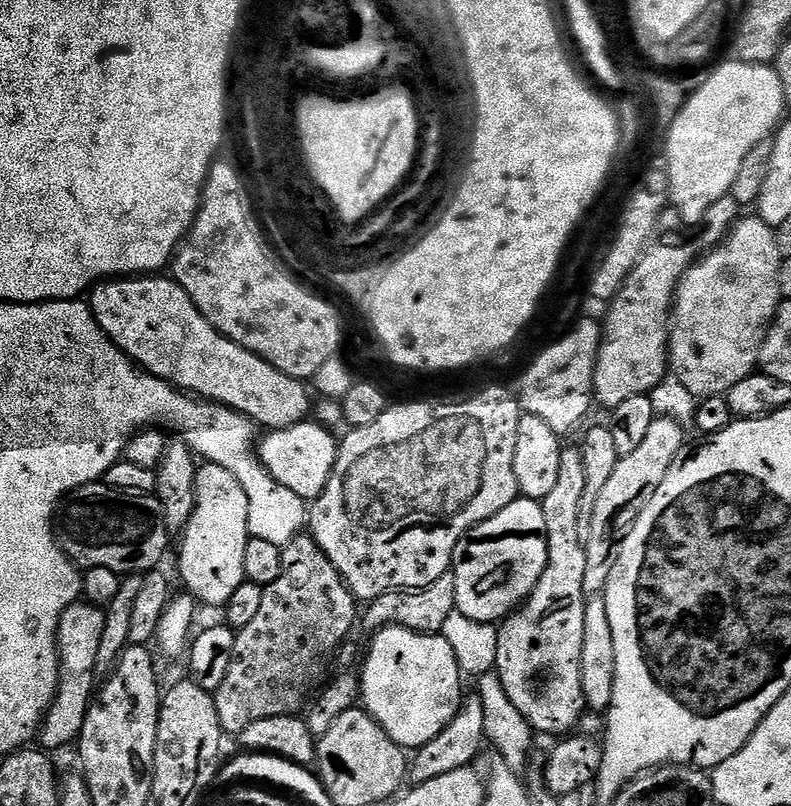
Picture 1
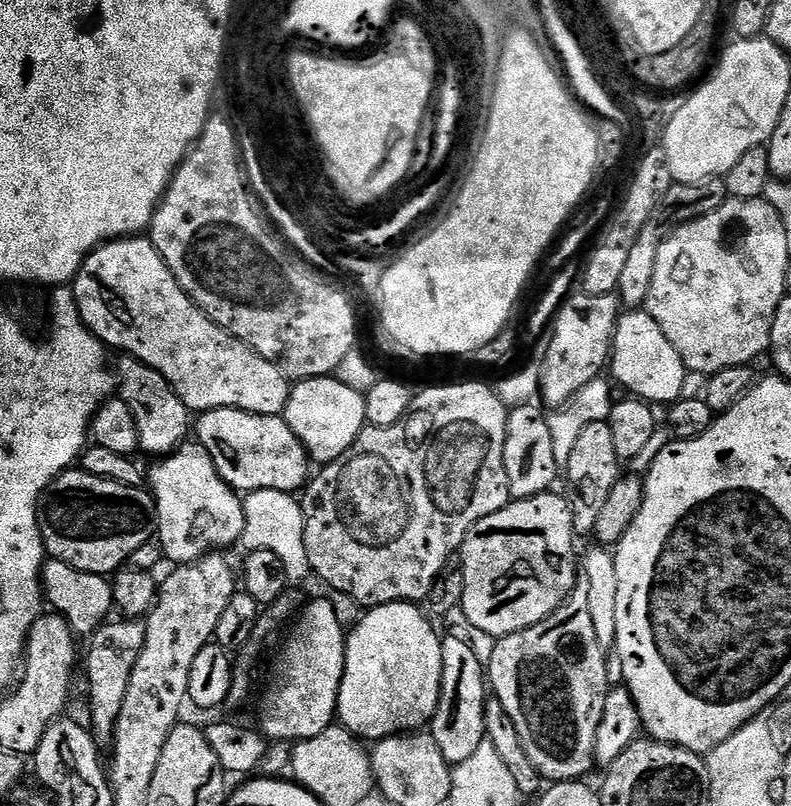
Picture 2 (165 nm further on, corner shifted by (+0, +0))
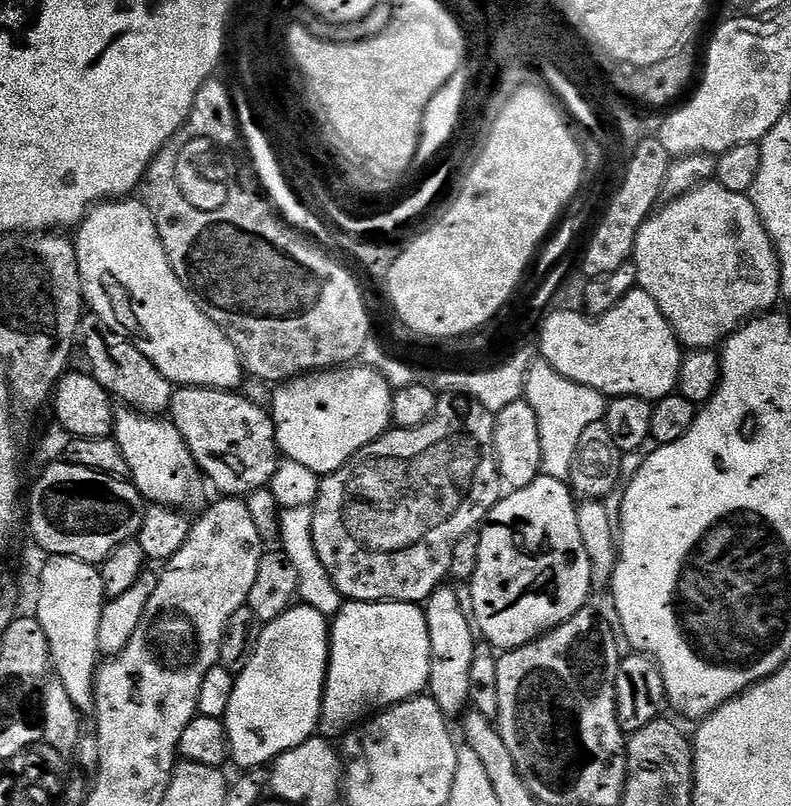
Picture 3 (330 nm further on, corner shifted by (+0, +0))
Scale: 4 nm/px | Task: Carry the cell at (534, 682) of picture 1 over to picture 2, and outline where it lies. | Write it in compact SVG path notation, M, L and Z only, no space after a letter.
M580 578L576 581L576 587L572 589L568 599L564 601L562 606L558 606L558 610L554 610L554 614L550 614L542 622L538 622L534 626L530 626L526 630L518 630L509 636L501 636L494 646L494 654L491 655L490 662L486 665L486 680L490 685L491 691L494 693L495 699L502 702L502 706L506 706L506 714L510 714L510 718L514 718L514 726L518 726L518 738L522 738L522 748L526 750L526 754L530 757L530 762L534 762L534 766L540 771L541 777L548 782L559 782L562 780L578 780L583 781L584 776L591 768L597 767L596 762L596 739L598 738L598 730L602 722L602 714L604 713L604 703L610 691L610 683L608 684L608 656L609 653L602 646L602 642L598 642L598 633L594 630L594 622L590 618L590 582Z

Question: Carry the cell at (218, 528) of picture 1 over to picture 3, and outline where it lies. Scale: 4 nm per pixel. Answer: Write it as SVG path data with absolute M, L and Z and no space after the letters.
M131 410L120 411L114 416L112 436L128 463L130 482L141 497L145 501L152 500L148 502L153 505L171 506L177 510L188 510L191 504L198 503L206 484L182 434L167 419Z

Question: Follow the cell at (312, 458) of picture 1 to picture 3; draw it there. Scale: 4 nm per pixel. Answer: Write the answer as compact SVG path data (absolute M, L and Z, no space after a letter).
M180 386L170 403L170 422L182 434L196 465L207 483L228 498L244 498L267 489L278 465L271 415L247 395L236 395L240 394L232 390Z

